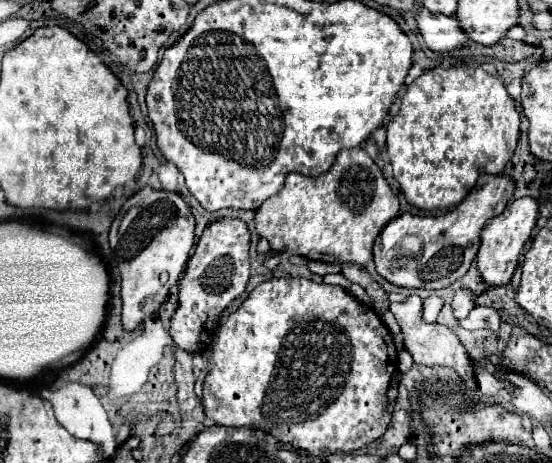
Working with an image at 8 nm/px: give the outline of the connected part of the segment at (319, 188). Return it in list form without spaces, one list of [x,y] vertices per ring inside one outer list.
[[[344,149],[338,153],[336,163],[318,177],[304,177],[302,173],[288,173],[284,187],[266,199],[256,211],[256,231],[268,239],[272,249],[286,251],[290,255],[302,255],[314,261],[326,263],[358,263],[366,265],[372,261],[372,243],[376,235],[400,213],[400,201],[386,183],[380,167],[362,149]]]

